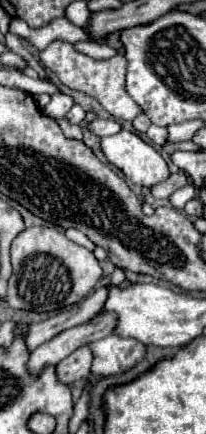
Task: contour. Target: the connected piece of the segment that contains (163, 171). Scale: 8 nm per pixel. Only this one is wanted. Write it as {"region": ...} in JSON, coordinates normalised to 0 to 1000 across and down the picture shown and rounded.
{"region":[[[626,300],[490,318],[490,346],[510,364],[568,382],[646,424],[723,433],[820,406],[820,387],[791,359]]]}

